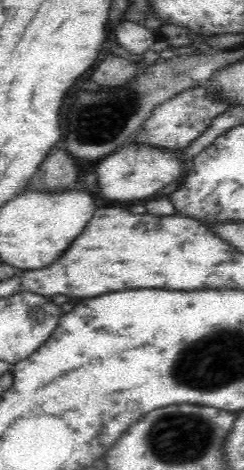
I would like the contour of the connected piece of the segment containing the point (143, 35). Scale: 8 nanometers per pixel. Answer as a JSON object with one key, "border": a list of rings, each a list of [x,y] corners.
{"border":[[[123,20],[115,29],[115,41],[125,51],[142,57],[158,38],[158,34],[141,27],[140,24]]]}

